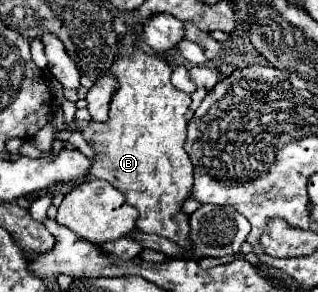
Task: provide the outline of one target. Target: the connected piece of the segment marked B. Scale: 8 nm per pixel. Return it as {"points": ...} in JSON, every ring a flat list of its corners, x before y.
{"points":[[142,49,118,55,108,73,118,79,108,121,98,125,92,121,76,121,78,131,96,153,92,159,92,175,112,183,138,209,138,229,186,245,190,243,188,215,180,213,180,205,194,181,192,163,184,151,190,95,172,85,172,67,166,57,150,55]]}

